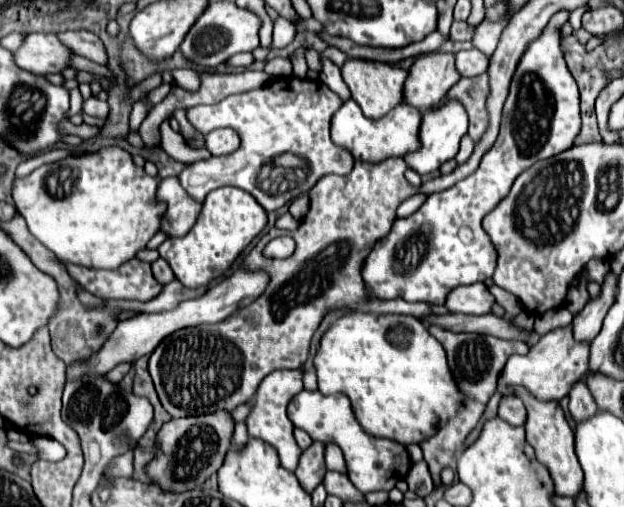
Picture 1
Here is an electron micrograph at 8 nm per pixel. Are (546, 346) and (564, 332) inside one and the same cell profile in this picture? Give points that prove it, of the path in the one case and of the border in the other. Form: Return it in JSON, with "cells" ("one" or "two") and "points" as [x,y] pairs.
{"cells":"one","points":[[555,339]]}

